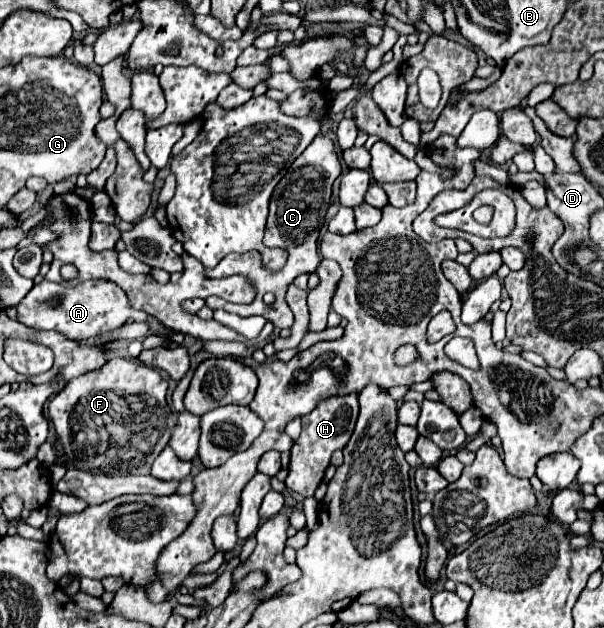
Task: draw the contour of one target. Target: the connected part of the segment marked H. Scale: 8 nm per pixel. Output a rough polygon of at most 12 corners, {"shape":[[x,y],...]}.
{"shape":[[358,395],[322,399],[302,417],[286,487],[314,495],[344,449]]}

